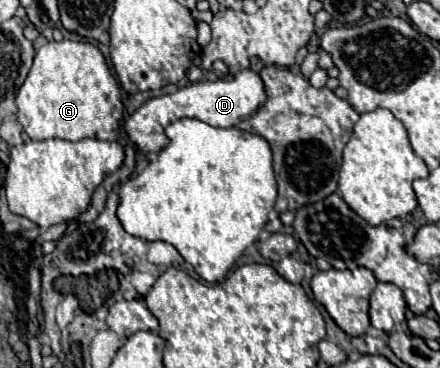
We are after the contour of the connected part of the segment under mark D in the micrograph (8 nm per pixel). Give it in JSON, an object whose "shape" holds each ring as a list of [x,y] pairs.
{"shape":[[[245,69],[239,71],[231,81],[223,81],[223,79],[197,81],[179,89],[173,95],[161,95],[149,99],[125,121],[125,131],[141,153],[159,153],[167,145],[165,127],[177,119],[195,117],[213,127],[237,127],[243,119],[253,115],[265,101],[267,95],[265,95],[263,79],[259,79],[257,71]]]}

